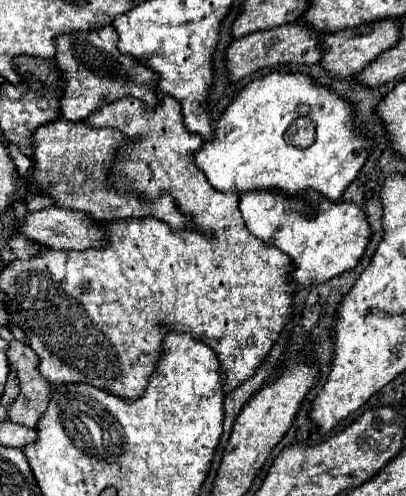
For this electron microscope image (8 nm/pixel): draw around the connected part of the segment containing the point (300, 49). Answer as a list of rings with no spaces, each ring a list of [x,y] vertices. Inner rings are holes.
[[[295,22],[273,28],[273,30],[263,30],[263,32],[253,32],[249,36],[243,36],[239,40],[233,40],[225,52],[225,64],[227,64],[227,76],[231,82],[239,82],[241,78],[255,74],[257,70],[263,70],[267,66],[275,64],[306,64],[313,65],[321,58],[321,48],[319,48],[321,36],[315,32],[307,30],[305,26],[295,26]]]

